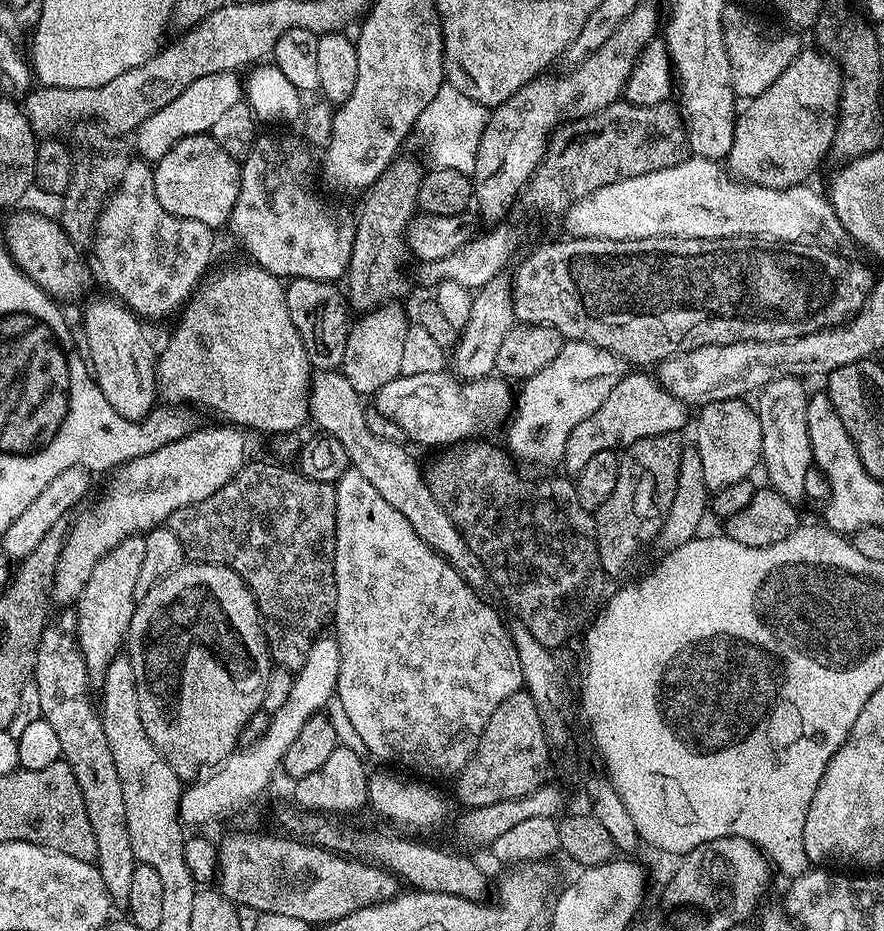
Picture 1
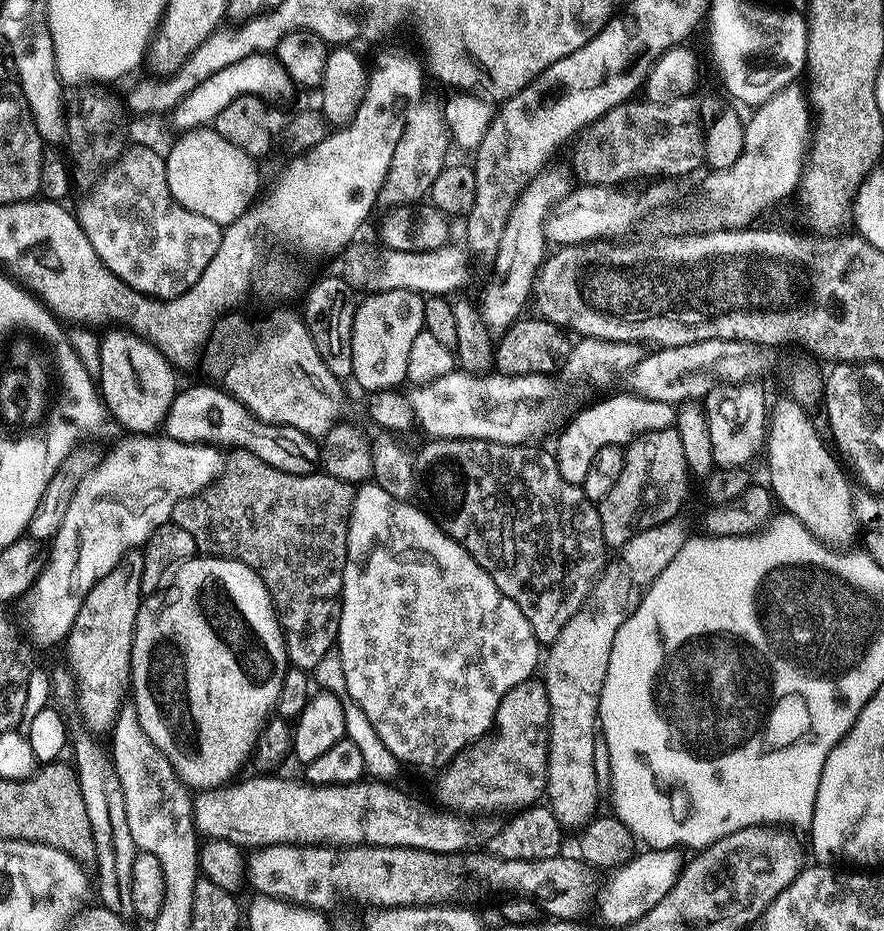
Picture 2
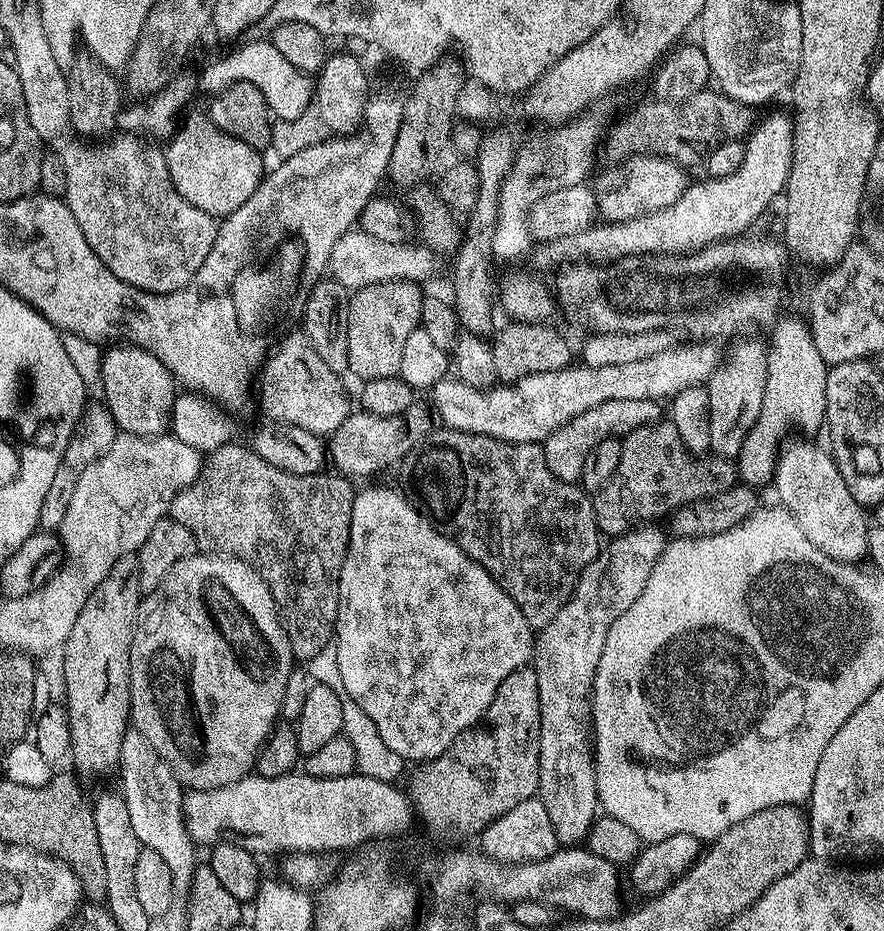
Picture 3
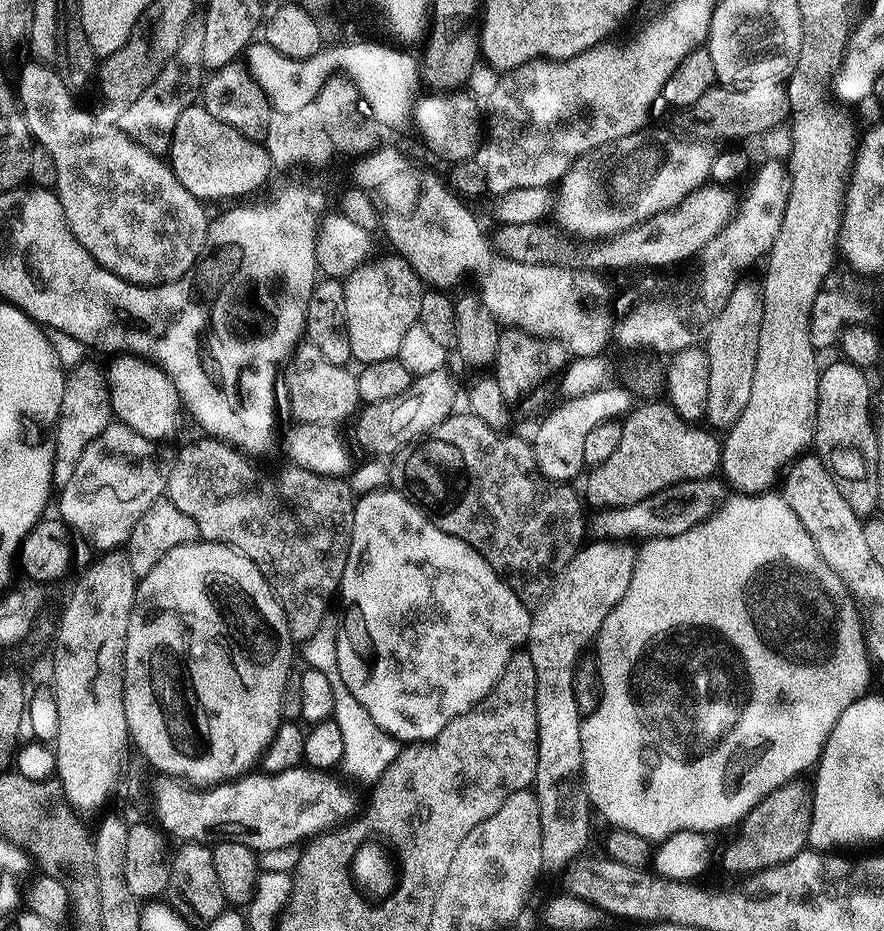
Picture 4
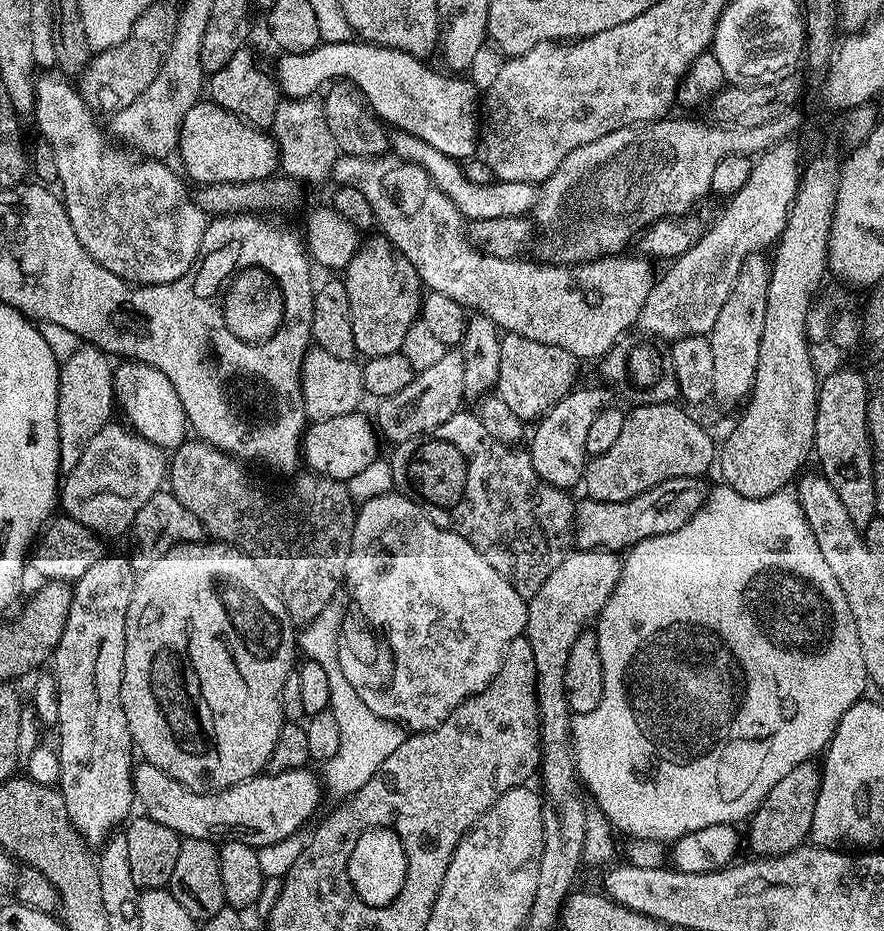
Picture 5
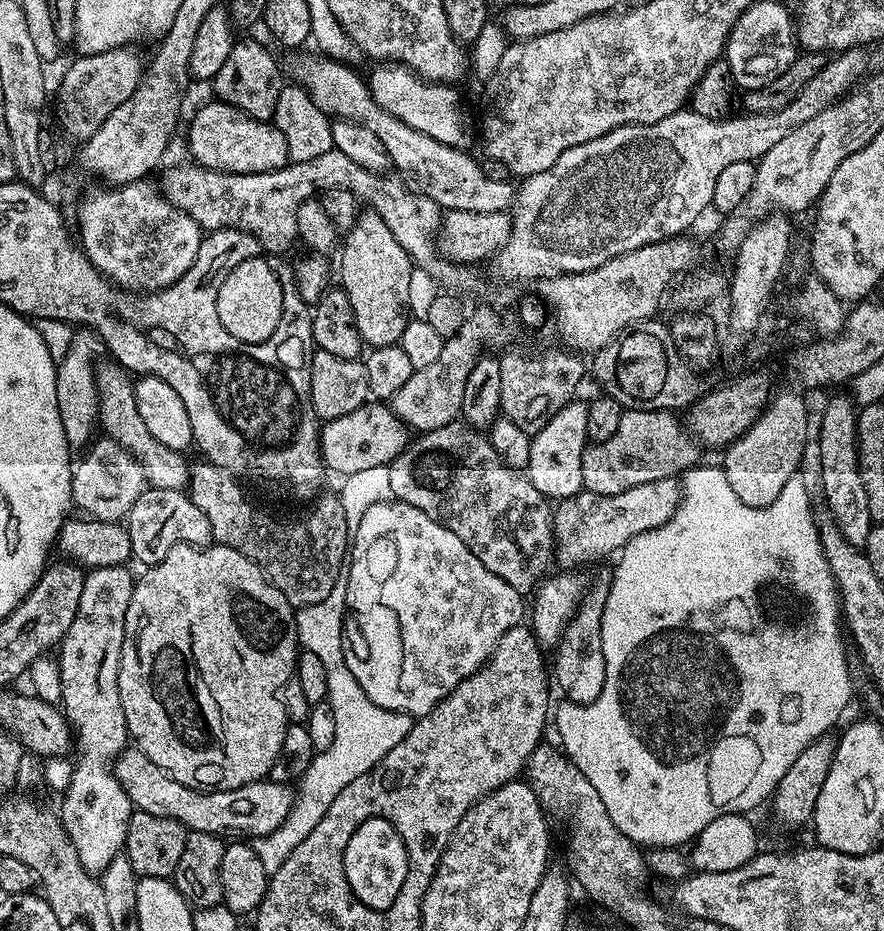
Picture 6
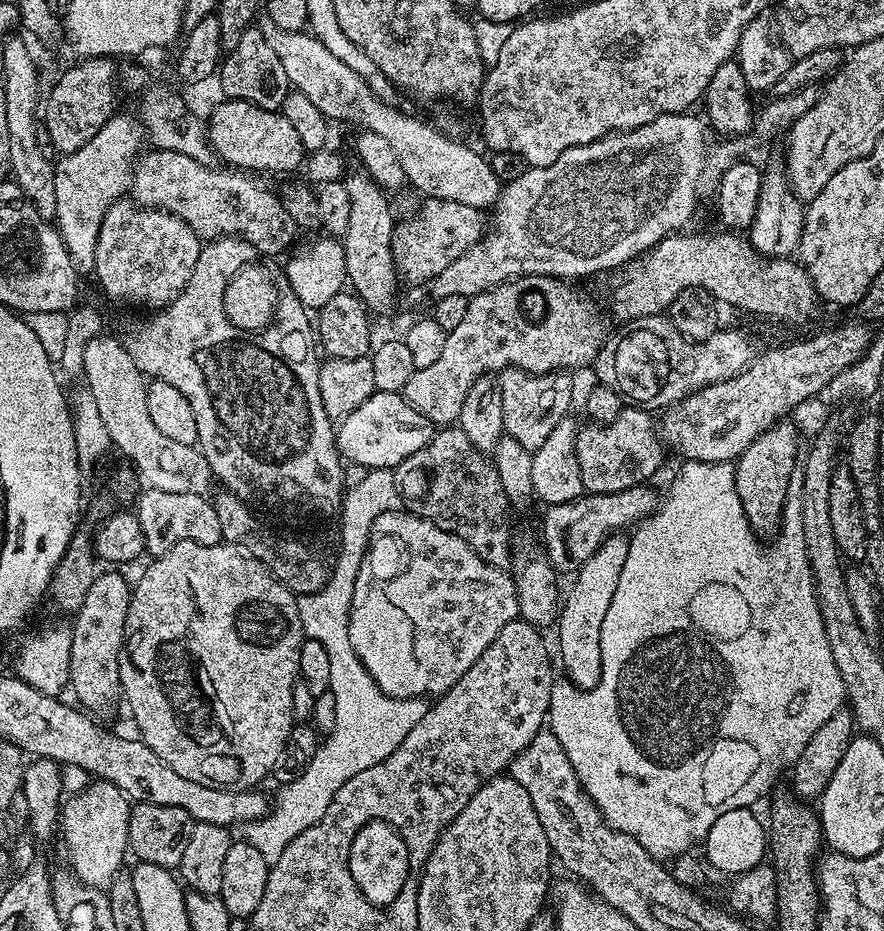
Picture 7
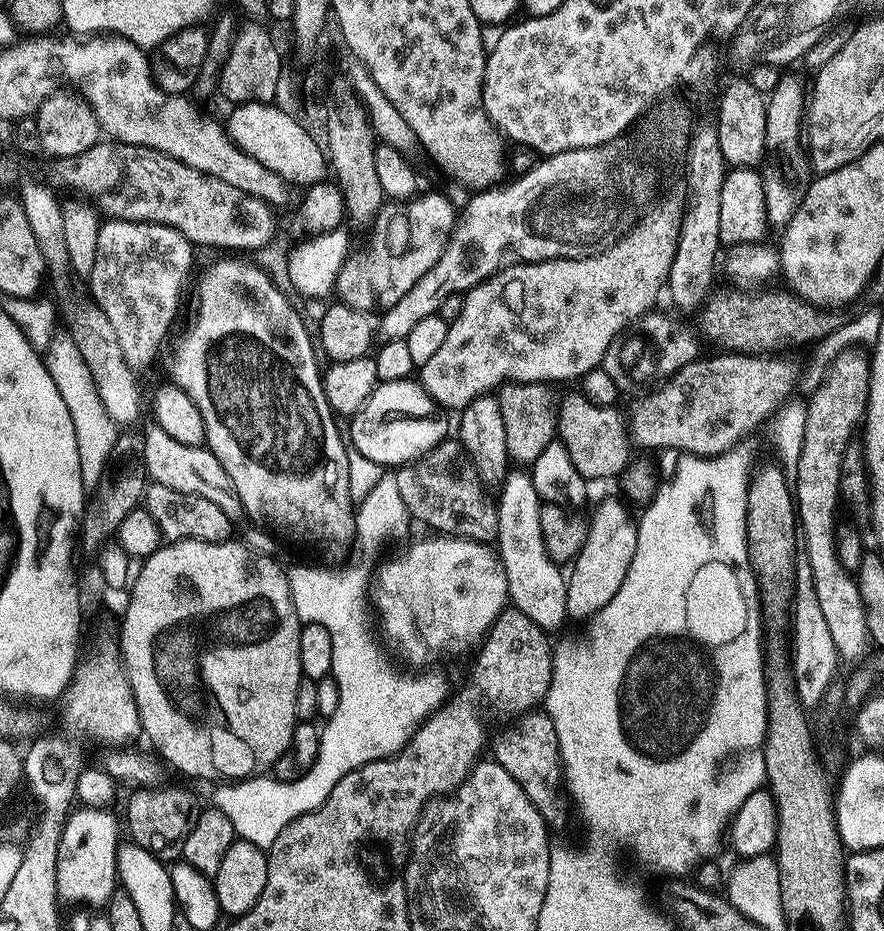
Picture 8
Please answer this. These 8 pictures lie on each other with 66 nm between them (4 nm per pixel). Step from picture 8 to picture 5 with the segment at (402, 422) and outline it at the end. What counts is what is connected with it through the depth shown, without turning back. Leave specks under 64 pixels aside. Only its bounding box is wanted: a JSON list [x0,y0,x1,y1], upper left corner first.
[302,410,378,481]

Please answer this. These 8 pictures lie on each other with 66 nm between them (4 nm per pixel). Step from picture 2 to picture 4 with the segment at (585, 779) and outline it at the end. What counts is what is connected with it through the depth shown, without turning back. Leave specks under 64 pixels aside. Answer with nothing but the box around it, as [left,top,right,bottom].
[526,540,637,868]

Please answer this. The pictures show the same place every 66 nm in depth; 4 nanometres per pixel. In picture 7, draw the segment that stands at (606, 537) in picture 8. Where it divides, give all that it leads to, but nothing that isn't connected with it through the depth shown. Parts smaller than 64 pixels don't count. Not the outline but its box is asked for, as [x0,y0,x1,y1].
[558,534,629,691]

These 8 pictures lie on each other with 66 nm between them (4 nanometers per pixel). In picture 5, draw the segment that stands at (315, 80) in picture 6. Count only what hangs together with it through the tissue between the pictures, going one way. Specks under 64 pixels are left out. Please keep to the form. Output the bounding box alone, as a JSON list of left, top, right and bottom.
[390,131,537,220]

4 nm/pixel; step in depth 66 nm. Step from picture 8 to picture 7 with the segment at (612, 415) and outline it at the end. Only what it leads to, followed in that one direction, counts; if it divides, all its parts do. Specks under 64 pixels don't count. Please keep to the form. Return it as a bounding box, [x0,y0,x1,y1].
[576,406,666,493]

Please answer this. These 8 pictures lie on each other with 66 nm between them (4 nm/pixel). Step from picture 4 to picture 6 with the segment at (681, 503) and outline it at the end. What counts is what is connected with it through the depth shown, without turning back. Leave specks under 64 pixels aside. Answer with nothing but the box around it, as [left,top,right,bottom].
[554,476,682,570]

